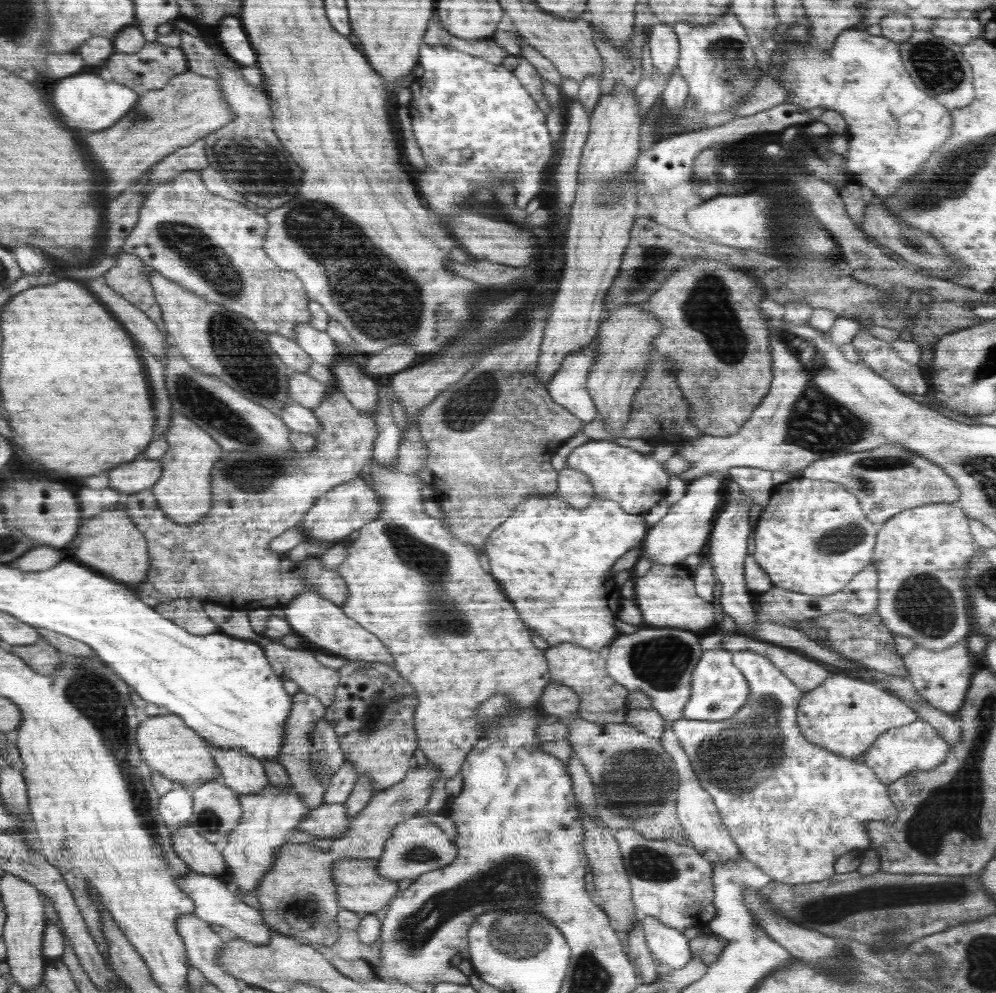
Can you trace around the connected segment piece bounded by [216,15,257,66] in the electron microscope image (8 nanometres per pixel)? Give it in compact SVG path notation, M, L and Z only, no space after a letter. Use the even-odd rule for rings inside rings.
M234 15L224 17L217 25L216 35L225 52L240 66L257 64L256 54L252 52L249 36L246 36L242 24Z

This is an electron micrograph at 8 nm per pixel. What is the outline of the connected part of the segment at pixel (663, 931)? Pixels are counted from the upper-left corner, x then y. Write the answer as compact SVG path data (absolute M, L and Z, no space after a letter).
M642 916L645 942L658 968L680 969L691 959L689 941L682 931L664 926L652 916Z

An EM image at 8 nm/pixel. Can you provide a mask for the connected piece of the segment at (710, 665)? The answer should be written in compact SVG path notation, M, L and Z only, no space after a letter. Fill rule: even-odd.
M705 650L691 674L691 696L683 710L690 720L723 721L737 713L750 696L745 676L733 665L730 650Z

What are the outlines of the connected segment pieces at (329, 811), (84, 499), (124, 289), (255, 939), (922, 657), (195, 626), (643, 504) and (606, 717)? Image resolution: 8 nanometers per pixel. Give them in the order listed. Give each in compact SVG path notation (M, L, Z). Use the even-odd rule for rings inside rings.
M322 803L313 811L308 811L305 820L301 820L301 827L295 830L309 832L316 838L337 839L343 835L348 828L352 818L347 818L346 809L343 803L326 804Z
M109 487L104 490L84 488L84 490L75 493L81 508L82 523L102 511L119 508L123 500L118 500L118 498L125 497L124 494Z
M120 253L118 258L116 258L116 264L114 264L114 267L106 271L106 276L102 276L102 278L107 285L110 286L110 288L113 288L116 292L119 292L128 302L130 302L130 304L137 306L152 322L154 322L154 324L156 324L158 330L168 337L168 334L165 332L165 321L161 313L161 307L157 303L156 295L153 292L153 285L149 283L149 279L145 276L145 267L146 264L141 257L136 256L135 254Z
M192 870L186 873L181 880L178 880L178 883L182 885L186 895L196 902L197 908L194 915L198 916L200 920L208 922L209 925L217 925L222 928L223 932L231 933L235 937L242 938L252 944L265 945L273 939L275 930L270 929L264 923L262 914L248 904L244 904L238 896L234 896L231 887L222 883L217 876L201 875Z
M966 638L944 650L931 651L924 647L914 647L903 656L904 666L909 670L908 680L916 689L916 693L936 709L946 713L954 713L962 708L974 669L974 661L979 657L968 649Z
M174 599L155 606L157 611L182 628L198 636L206 636L220 630L204 611L204 603L196 599Z
M596 440L572 450L565 466L584 472L592 483L593 498L617 501L627 513L642 515L666 496L670 478L664 466L677 452L678 447L672 444L658 444L652 454L642 454L615 444L612 440Z
M572 643L551 645L544 650L544 653L549 663L552 681L570 687L581 698L582 703L576 717L594 724L623 722L630 709L626 704L626 698L630 692L607 673L605 653L582 648L580 645Z

